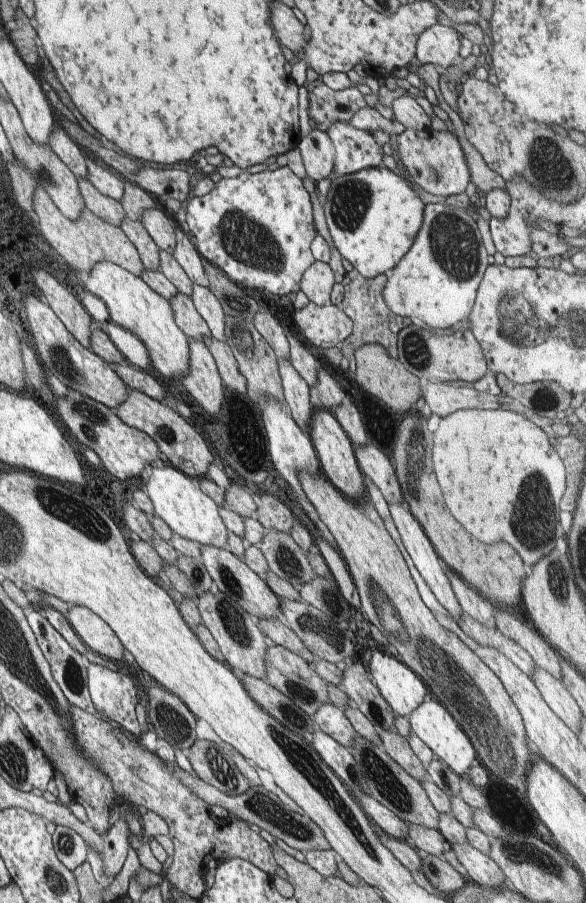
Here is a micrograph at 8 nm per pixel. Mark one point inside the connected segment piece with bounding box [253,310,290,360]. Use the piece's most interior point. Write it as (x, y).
(272, 331)

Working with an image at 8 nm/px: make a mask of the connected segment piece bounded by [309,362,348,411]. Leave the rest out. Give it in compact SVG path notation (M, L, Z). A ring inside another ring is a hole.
M318 362L318 380L310 387L310 401L314 410L326 409L332 411L342 405L348 396L342 390L336 378Z

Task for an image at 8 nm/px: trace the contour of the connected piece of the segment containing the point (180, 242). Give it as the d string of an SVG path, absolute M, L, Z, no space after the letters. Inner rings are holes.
M179 225L176 226L176 248L173 256L178 264L182 266L193 285L209 288L210 282L203 268L204 259L198 254L198 250L194 248L190 236Z

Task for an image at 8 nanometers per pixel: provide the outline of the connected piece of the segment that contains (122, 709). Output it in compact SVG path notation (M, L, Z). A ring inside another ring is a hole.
M96 664L88 666L86 678L97 713L138 739L142 734L135 712L139 697L132 678Z

